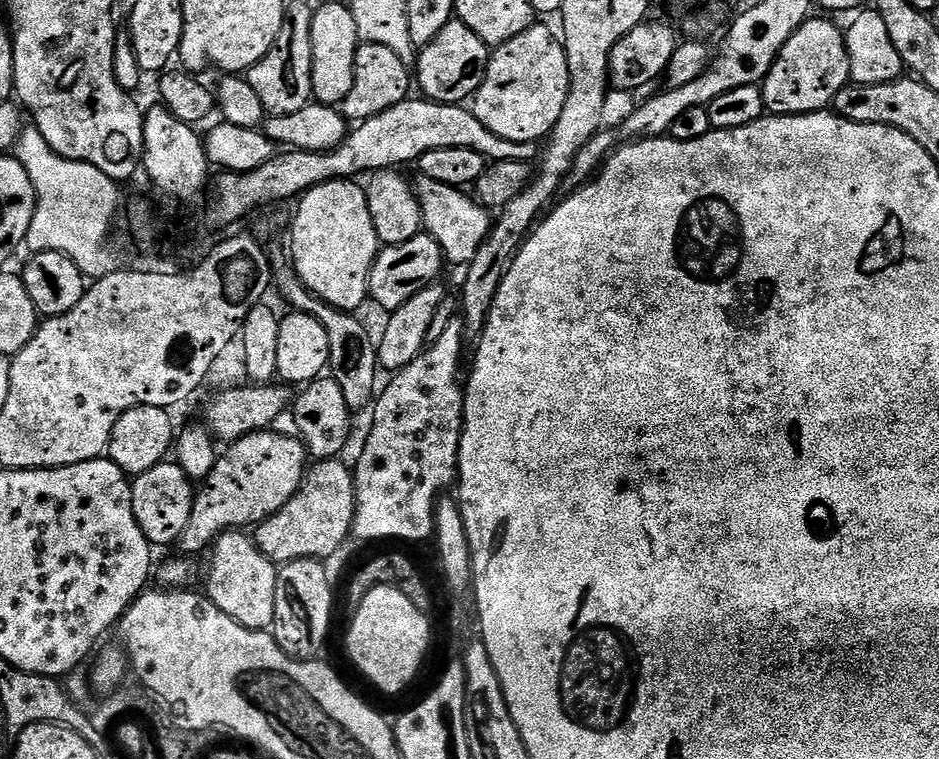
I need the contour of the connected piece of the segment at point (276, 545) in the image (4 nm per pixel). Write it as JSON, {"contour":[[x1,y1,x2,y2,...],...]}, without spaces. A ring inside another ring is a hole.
{"contour":[[337,458,313,463,305,471,304,481,300,483,294,498,290,498,290,502,286,502,286,506,282,506,282,510,275,512,269,520,255,525,255,542,273,564,283,566,296,559,327,561,327,556,334,555,343,546,344,539,352,536,352,523,356,514,356,477,353,469,349,465,347,468,342,461,343,459]]}

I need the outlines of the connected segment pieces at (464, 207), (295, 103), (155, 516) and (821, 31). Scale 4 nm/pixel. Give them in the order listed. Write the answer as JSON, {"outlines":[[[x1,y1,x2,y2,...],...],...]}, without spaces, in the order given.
{"outlines":[[[417,175,415,179,416,197,424,219,423,231,435,238,449,265,467,266,474,258,474,254,478,254,482,242,492,229,494,220,489,209,485,208,479,200,473,198,469,193,468,197,467,191,451,188,449,184,442,182,434,182,434,178]],[[289,3,284,9,282,30,278,30,278,38,274,46,265,56,248,69,246,79,254,86,254,94,262,98,265,113,272,116,294,114,308,106,312,95,312,13,313,5]],[[165,462,138,474,132,481,132,505,134,506,134,518,138,526,142,526,142,534,146,534,148,543,153,546,159,544,175,545,180,539,182,530,186,530,186,522,190,522,190,514,194,510,197,489,194,481,184,471,182,466,174,462]],[[809,18,804,21,804,25,798,30,794,30,794,34,790,34,790,38,786,42,786,46,782,46,782,50,778,54,778,58,774,62,774,66,770,66,770,70,766,74,766,78,763,82,764,90,764,107,773,116,805,116,811,112,822,112,825,111,835,101,837,94,839,94,842,89,847,88,851,81,850,72,850,60,847,57,847,48,844,45,845,39,845,29,843,27,836,25,832,18,824,18,828,20,815,20,815,18]]]}

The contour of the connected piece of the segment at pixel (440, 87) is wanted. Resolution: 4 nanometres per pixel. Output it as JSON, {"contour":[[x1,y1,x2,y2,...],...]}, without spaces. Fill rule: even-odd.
{"contour":[[453,18,442,27,441,33,436,38,419,49,414,63,415,83,416,80,420,83,420,88,424,91,421,93,429,100,436,100,439,104,460,104,467,101,464,100,467,96,468,99,475,97,477,90,480,89,480,84,484,81,484,75,488,69,489,55,489,45,484,44,482,38,478,38,478,34,474,34,474,30,470,30,470,26]]}

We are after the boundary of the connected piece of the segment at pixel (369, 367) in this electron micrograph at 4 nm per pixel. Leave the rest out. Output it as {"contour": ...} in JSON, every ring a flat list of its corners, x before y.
{"contour":[[277,263,274,268,274,288,280,291,280,296,289,305,289,309,305,312,307,316,318,318,326,330,326,338,330,338,330,376,338,382,343,396,346,398,346,406,354,414,371,409,378,395,378,384,376,388,376,372,381,371,379,358,377,356,377,345,374,336,364,329,364,324,359,320,359,315,351,312,343,312,326,302,322,302,317,296,308,291,308,287,298,278,295,268,291,263]]}

